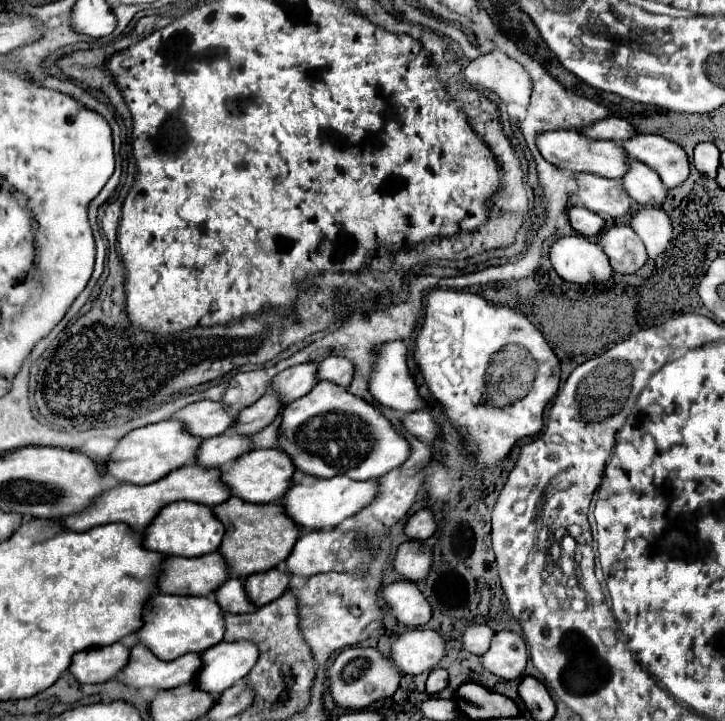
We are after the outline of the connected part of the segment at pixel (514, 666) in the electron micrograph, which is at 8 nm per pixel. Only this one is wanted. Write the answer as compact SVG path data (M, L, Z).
M513 631L495 633L491 649L485 655L481 655L481 665L501 679L521 677L525 663L527 663L527 645Z

